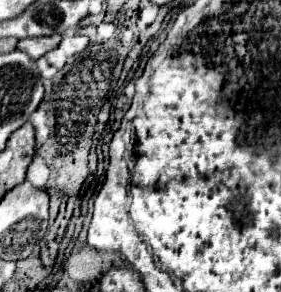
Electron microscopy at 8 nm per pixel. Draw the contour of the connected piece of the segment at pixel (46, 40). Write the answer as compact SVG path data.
M50 35L50 37L38 37L38 39L20 39L18 47L20 51L28 53L32 59L40 59L42 55L46 55L46 51L58 47L58 35Z

